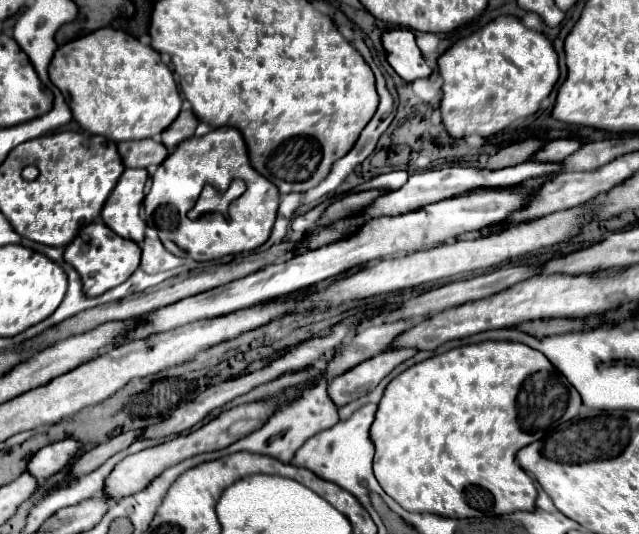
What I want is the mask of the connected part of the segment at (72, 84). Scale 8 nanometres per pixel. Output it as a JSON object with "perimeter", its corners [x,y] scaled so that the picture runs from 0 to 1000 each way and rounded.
{"perimeter":[[[160,51],[94,84],[78,114],[75,137],[78,152],[94,167],[103,193],[110,197],[122,234],[147,253],[160,253],[182,268],[250,253],[282,212],[285,185],[263,122],[254,118],[250,103],[235,84],[222,84],[213,69],[200,66],[191,54]]]}

